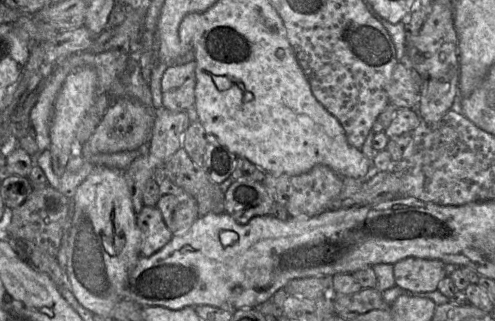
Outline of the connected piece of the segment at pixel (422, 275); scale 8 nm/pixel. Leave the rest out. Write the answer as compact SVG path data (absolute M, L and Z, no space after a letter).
M408 257L394 264L395 284L407 292L433 292L447 276L445 263L436 259Z

